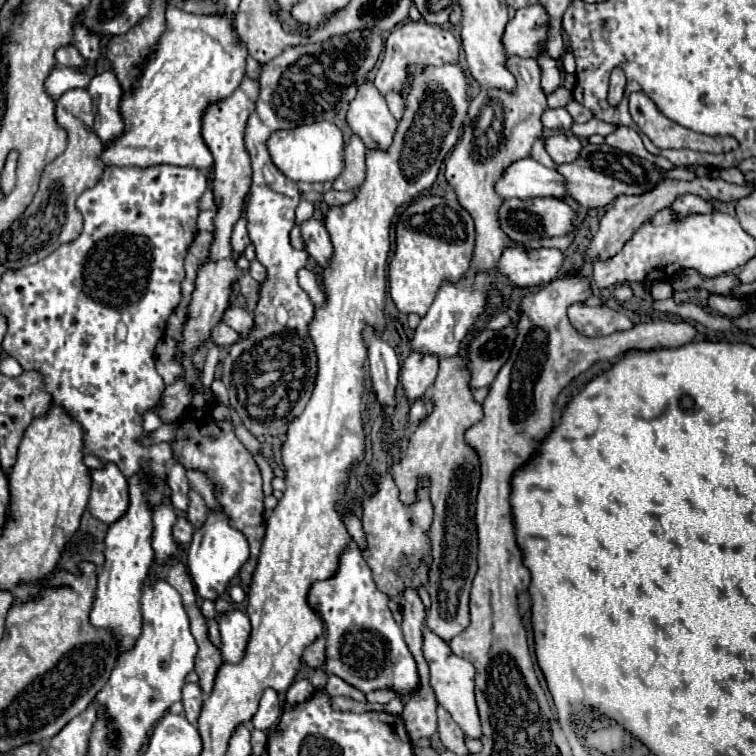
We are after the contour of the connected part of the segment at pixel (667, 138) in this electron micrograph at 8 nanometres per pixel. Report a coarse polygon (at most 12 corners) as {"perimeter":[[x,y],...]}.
{"perimeter":[[642,92],[630,114],[654,146],[730,152],[730,136],[706,136],[666,118]]}

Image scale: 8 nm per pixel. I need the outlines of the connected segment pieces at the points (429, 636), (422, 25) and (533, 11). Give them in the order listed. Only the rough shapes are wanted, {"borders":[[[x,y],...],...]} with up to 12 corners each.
{"borders":[[[428,628],[422,656],[436,702],[480,738],[474,666]],[[426,22],[394,28],[374,84],[402,92],[410,68],[458,62],[456,38]],[[540,4],[505,16],[508,54],[534,58],[546,42],[548,14]]]}

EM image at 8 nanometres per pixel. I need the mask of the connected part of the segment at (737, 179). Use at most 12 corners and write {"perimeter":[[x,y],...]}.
{"perimeter":[[738,168],[720,170],[720,178],[732,184],[746,184]]}

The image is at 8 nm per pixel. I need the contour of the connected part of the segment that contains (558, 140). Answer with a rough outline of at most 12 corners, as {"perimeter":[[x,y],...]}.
{"perimeter":[[570,132],[546,136],[544,146],[556,164],[572,162],[582,148]]}

